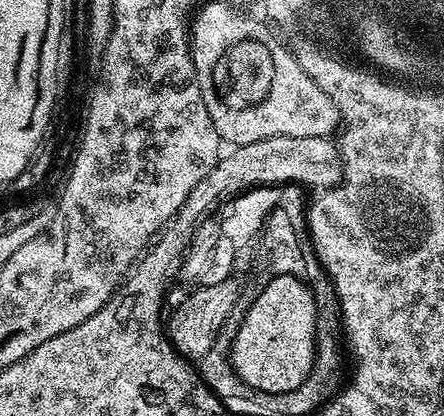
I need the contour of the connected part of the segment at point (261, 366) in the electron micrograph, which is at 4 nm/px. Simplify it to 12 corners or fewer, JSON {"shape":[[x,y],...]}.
{"shape":[[261,286],[232,338],[249,391],[291,392],[315,362],[312,291]]}

